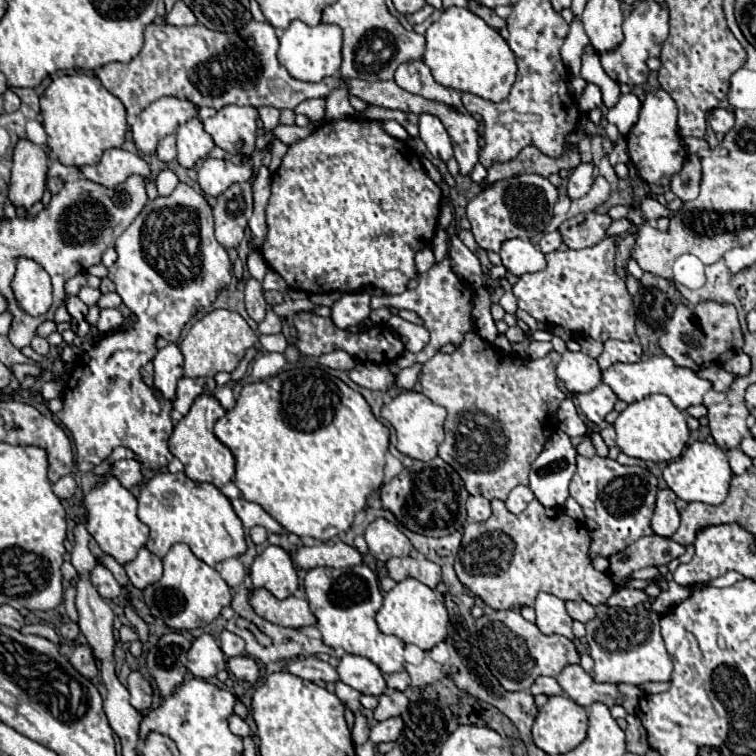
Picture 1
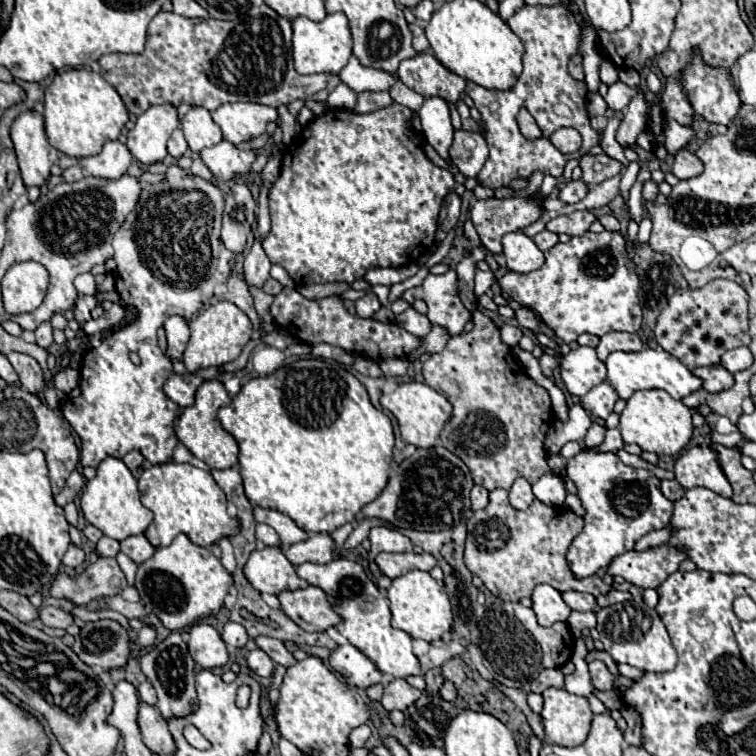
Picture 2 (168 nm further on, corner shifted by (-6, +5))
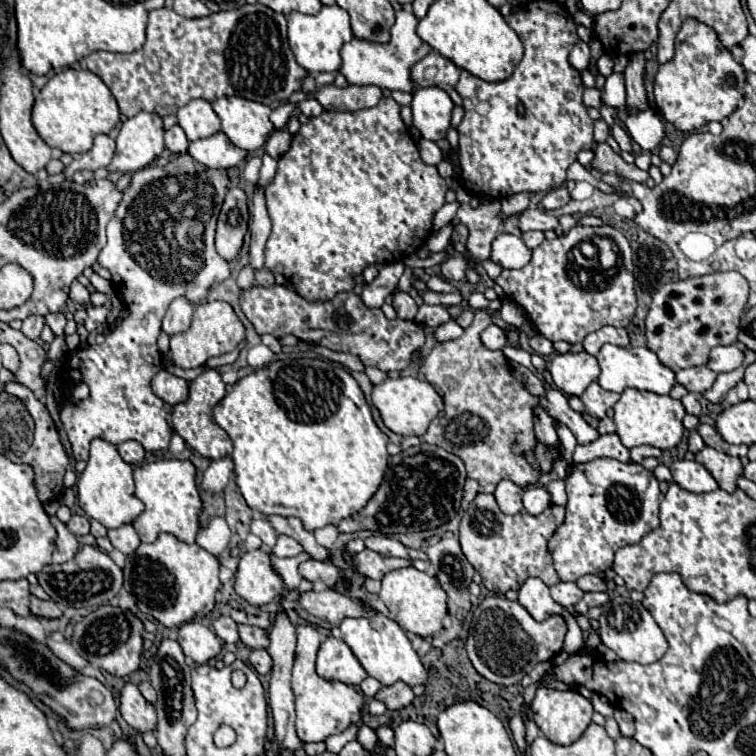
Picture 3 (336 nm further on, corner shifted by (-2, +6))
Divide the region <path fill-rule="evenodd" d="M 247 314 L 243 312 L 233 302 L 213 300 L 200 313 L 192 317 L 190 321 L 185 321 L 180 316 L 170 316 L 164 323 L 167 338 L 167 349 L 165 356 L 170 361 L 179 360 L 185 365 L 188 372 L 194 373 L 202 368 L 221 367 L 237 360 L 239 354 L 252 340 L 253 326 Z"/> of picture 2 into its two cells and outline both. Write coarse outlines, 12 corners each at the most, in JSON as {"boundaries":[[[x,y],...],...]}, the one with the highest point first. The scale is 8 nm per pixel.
{"boundaries":[[[213,300],[188,321],[188,372],[237,360],[252,340],[247,314]],[[170,316],[164,323],[165,356],[183,360],[190,337],[188,321]]]}

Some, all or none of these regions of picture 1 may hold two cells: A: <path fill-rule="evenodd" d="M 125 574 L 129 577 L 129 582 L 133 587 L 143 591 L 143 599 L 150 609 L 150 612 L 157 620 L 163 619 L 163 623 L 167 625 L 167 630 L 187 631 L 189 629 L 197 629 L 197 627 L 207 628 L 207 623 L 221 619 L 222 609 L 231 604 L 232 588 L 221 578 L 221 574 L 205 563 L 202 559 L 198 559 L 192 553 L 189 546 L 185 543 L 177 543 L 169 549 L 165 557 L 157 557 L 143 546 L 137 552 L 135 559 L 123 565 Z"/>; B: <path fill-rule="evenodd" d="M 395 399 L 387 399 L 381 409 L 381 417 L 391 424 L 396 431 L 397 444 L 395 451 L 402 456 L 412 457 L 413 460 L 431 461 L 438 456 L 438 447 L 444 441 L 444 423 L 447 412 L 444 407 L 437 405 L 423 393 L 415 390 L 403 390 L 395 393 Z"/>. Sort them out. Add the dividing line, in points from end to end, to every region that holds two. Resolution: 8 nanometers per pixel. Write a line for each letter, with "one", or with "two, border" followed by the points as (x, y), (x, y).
A: two, border (161, 558), (162, 574), (155, 582), (151, 582), (141, 589)
B: one

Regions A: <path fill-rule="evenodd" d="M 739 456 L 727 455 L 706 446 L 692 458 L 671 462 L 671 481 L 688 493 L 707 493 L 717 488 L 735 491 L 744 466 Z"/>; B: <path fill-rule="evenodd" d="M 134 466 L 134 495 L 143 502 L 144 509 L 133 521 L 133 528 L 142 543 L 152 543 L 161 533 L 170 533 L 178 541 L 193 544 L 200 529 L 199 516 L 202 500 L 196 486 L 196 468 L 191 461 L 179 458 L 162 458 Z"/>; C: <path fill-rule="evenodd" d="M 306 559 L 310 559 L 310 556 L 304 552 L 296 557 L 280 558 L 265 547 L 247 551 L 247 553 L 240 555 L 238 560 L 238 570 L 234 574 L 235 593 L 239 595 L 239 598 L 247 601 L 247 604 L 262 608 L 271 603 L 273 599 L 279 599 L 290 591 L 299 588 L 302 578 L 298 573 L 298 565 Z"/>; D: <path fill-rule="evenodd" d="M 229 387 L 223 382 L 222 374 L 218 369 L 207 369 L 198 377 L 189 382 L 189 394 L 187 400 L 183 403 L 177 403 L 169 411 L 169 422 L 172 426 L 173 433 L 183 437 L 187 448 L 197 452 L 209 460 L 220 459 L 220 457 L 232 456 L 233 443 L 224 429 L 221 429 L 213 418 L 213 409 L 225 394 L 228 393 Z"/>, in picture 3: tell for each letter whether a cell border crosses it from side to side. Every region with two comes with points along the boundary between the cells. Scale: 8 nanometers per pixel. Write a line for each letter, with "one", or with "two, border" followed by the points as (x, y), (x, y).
A: two, border (692, 458), (712, 476), (719, 487)
B: one
C: two, border (269, 551), (269, 562), (274, 572), (282, 581), (282, 595)
D: one

